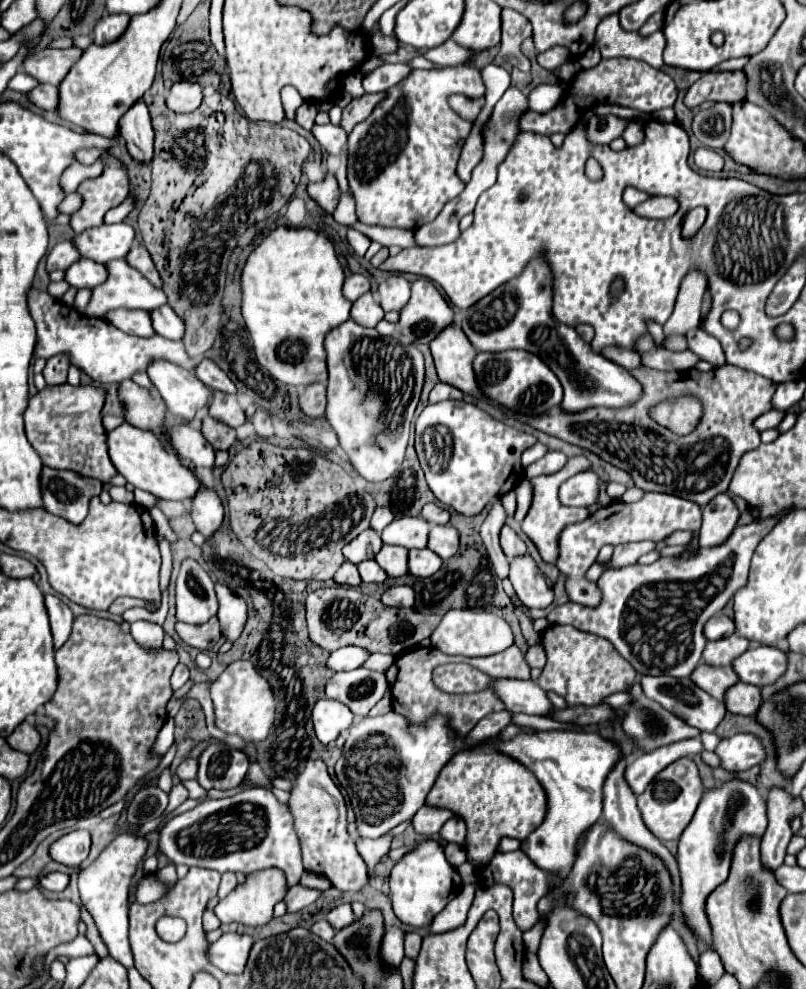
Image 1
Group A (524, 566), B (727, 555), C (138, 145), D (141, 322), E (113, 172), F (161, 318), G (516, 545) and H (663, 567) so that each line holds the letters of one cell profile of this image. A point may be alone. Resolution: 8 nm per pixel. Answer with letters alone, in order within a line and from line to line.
A
B H
C
D
E
F
G

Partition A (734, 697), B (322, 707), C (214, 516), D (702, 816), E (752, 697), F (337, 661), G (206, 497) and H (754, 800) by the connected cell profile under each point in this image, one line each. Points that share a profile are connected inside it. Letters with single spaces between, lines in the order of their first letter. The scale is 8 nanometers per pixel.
A E
B
C G
D H
F

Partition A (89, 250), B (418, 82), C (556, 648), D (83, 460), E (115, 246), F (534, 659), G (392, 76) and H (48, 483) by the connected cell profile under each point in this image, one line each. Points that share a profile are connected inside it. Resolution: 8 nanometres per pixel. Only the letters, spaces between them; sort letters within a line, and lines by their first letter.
A E
B
C
D
F
G
H

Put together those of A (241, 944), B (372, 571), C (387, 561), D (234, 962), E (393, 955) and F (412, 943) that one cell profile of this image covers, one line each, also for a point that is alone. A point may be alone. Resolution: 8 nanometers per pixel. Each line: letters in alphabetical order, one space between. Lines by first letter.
A D
B
C
E
F

